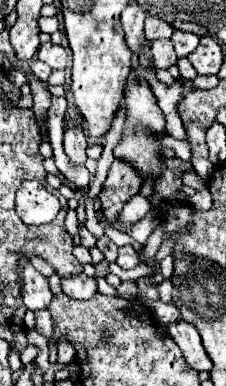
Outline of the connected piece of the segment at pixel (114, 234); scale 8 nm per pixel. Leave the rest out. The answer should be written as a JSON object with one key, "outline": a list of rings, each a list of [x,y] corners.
{"outline":[[[100,222],[101,227],[103,228],[104,233],[118,246],[122,247],[125,245],[131,245],[133,246],[135,243],[137,243],[133,238],[131,238],[126,233],[123,233],[115,228],[113,228],[111,225],[109,225],[107,222]]]}

